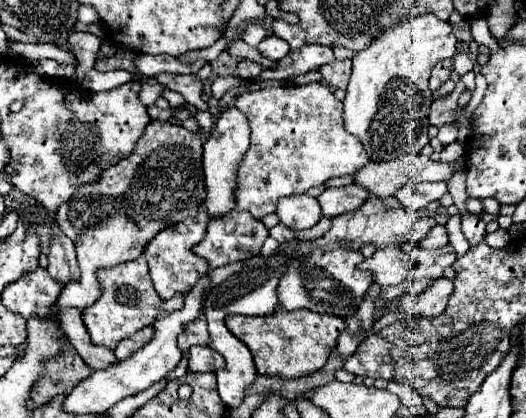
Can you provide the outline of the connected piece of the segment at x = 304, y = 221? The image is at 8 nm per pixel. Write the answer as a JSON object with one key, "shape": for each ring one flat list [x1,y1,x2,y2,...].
{"shape":[[292,194,280,198,276,214,290,230,306,230,320,220,322,210,318,206,318,198,308,194]]}

